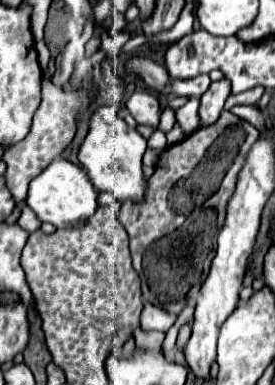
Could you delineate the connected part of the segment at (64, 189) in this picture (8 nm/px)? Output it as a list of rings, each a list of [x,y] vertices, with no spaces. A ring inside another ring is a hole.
[[[56,158],[30,182],[26,204],[34,210],[40,222],[50,222],[56,228],[64,228],[86,222],[86,218],[90,218],[98,208],[98,194],[80,166],[64,158]]]

